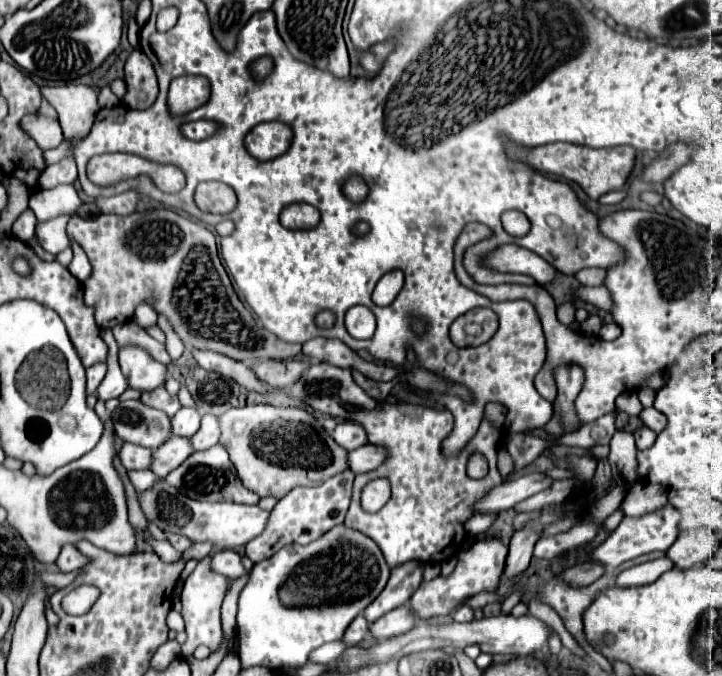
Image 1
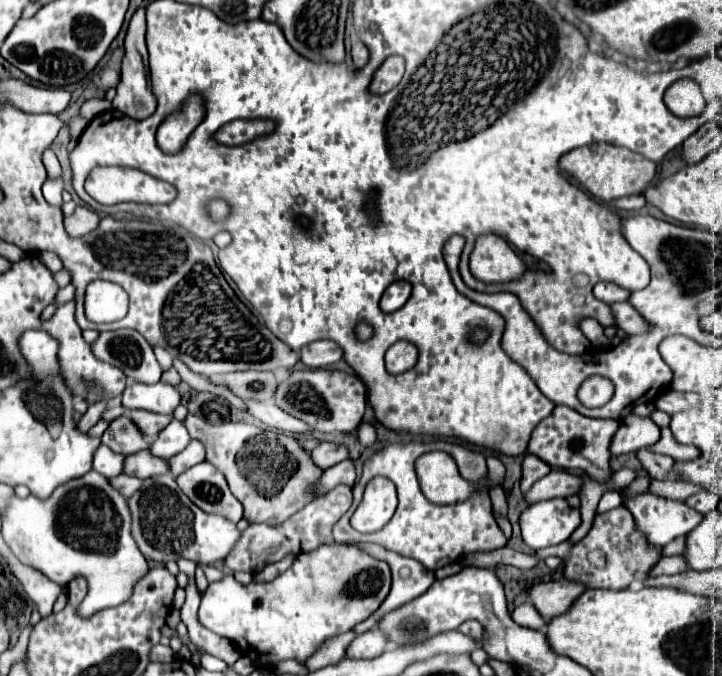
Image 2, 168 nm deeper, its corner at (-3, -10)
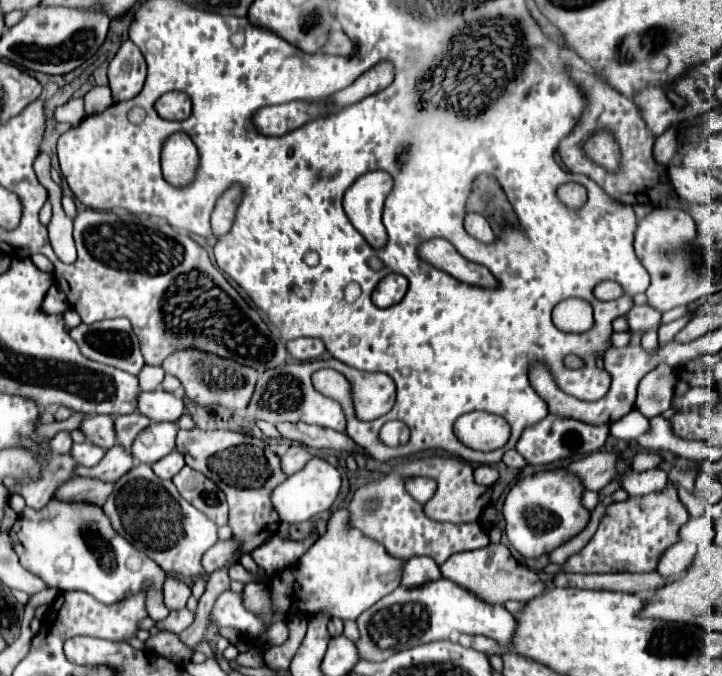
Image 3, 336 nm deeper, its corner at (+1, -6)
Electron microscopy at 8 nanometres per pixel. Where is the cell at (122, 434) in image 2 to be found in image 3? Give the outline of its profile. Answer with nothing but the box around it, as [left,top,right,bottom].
[80,416,116,450]

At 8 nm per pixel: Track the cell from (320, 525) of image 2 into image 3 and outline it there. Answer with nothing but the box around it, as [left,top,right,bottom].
[202,540,238,574]

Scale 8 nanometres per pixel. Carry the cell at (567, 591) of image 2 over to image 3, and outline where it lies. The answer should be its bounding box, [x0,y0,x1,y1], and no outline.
[440,544,544,604]

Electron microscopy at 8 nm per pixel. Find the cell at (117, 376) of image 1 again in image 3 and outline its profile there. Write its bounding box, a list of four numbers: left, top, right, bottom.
[48,432,72,454]

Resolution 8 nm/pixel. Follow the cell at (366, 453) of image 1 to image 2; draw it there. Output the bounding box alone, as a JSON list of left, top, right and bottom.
[316,460,356,494]

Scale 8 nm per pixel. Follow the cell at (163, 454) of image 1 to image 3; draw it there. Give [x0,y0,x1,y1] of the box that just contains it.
[74,446,134,482]

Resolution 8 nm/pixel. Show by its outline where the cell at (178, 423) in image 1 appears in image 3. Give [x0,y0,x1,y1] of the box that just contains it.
[130,424,176,464]

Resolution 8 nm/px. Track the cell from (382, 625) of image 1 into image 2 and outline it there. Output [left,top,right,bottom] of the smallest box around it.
[346,628,390,658]

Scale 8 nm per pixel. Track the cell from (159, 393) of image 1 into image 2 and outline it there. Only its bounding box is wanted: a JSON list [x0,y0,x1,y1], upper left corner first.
[130,410,174,440]

